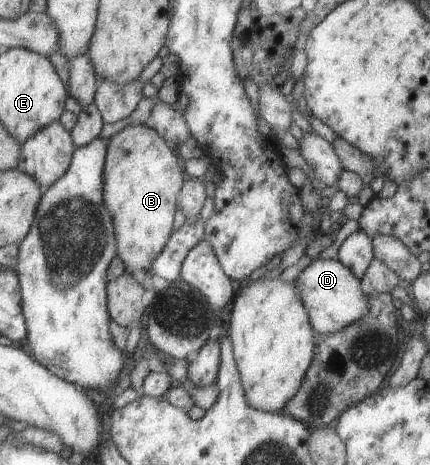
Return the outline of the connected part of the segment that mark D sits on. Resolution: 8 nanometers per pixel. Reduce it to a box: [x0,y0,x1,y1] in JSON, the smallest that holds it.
[292,260,369,334]

